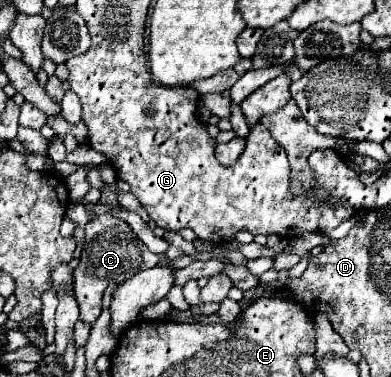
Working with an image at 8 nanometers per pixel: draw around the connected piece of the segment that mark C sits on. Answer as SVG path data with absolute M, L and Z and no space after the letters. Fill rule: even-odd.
M111 215L95 217L93 221L89 221L85 225L83 253L81 253L77 269L73 271L73 291L75 291L75 299L79 303L79 313L81 313L79 319L93 323L99 317L101 297L109 283L129 279L131 275L135 275L143 269L155 267L159 261L174 260L183 254L187 253L170 245L165 255L151 255L151 251L147 251L147 247L143 247L143 243L139 243L139 239L135 239L135 233L131 231L131 227L127 227L125 221L111 217Z

